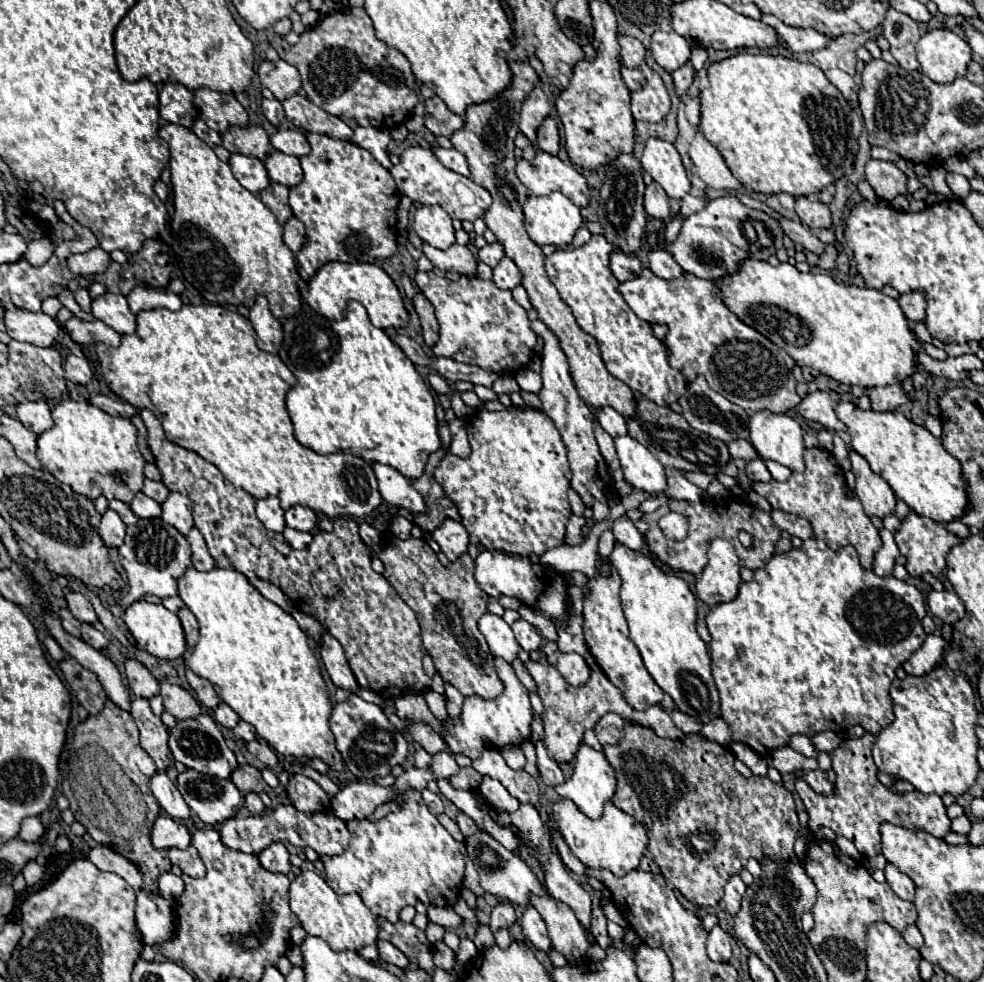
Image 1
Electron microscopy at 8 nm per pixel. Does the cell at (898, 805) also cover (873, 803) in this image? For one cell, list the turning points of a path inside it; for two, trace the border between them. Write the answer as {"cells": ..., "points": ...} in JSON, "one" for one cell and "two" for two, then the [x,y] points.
{"cells":"one","points":[[878,805]]}

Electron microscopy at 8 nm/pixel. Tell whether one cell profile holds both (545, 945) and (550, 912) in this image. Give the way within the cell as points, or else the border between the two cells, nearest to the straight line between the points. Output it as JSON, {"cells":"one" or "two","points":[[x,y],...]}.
{"cells":"two","points":[[530,905],[534,906],[541,915],[541,918],[543,918],[552,942],[552,948]]}

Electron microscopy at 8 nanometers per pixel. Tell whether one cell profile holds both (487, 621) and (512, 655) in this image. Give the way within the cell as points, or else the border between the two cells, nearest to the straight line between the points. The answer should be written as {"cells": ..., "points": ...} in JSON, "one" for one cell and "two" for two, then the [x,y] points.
{"cells":"one","points":[[497,641]]}

